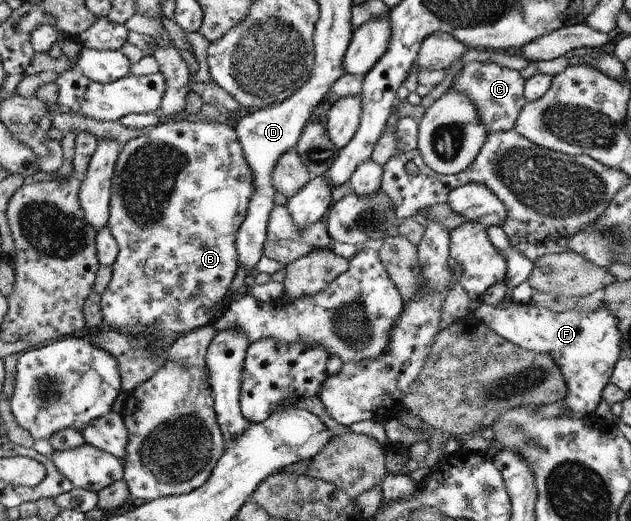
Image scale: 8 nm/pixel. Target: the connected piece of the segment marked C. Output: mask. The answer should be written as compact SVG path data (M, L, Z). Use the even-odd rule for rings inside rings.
M473 61L464 63L460 72L457 72L454 81L452 82L449 90L455 90L455 92L461 92L465 94L475 106L477 106L477 114L479 114L479 120L481 124L485 124L487 128L487 134L493 134L493 132L505 132L514 128L517 117L521 114L521 109L525 106L526 98L524 95L524 82L518 70L513 70L497 63Z

